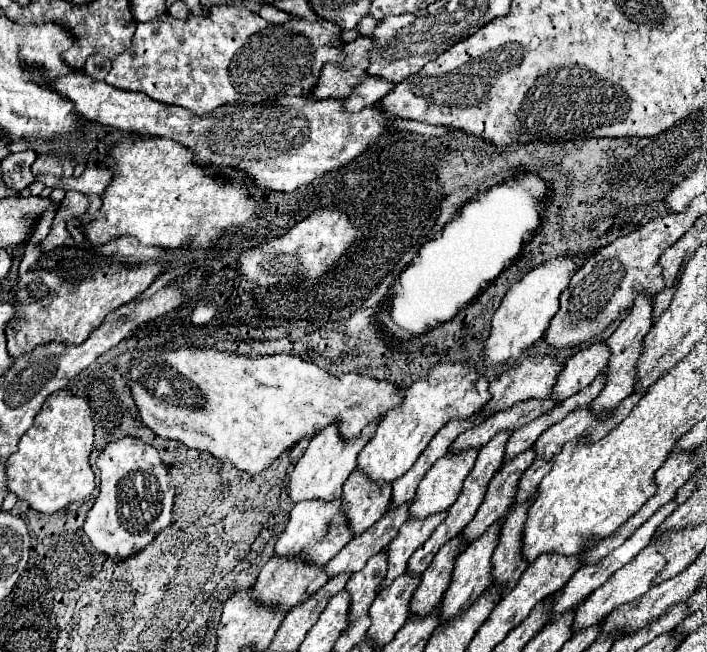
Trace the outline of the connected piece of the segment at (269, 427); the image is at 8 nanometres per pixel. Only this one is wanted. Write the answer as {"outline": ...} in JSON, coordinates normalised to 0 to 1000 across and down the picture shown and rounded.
{"outline":[[[256,531],[225,543],[219,552],[185,555],[182,595],[202,650],[222,669],[324,706],[332,718],[349,727],[366,727],[380,718],[389,702],[417,684],[429,669],[451,663],[471,647],[479,647],[485,672],[502,672],[530,638],[542,638],[570,613],[564,595],[550,586],[502,571],[471,577],[446,555],[423,546],[338,546],[296,531]]]}

